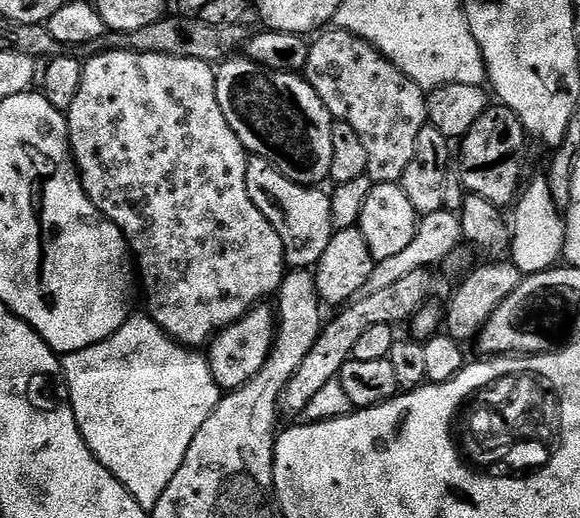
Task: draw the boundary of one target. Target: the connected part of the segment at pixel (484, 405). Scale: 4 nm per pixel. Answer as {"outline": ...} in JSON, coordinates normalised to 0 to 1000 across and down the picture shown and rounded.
{"outline":[[[852,730],[852,753],[810,753],[810,761],[783,784],[783,801],[776,801],[776,817],[769,822],[776,836],[776,861],[784,861],[798,902],[824,919],[826,903],[834,903],[855,880],[883,880],[886,842],[952,842],[962,815],[962,799],[952,788],[952,780],[910,780],[907,772],[890,776]]]}

